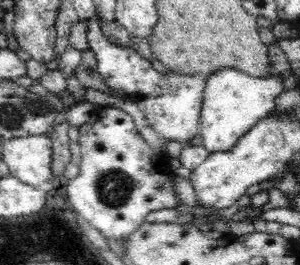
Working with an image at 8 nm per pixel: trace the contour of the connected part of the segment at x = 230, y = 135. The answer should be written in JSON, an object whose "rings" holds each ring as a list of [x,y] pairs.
{"rings":[[[219,69],[207,77],[199,131],[207,151],[215,153],[231,149],[260,119],[267,117],[276,107],[276,97],[284,89],[284,79],[283,76],[250,77],[239,69]]]}

